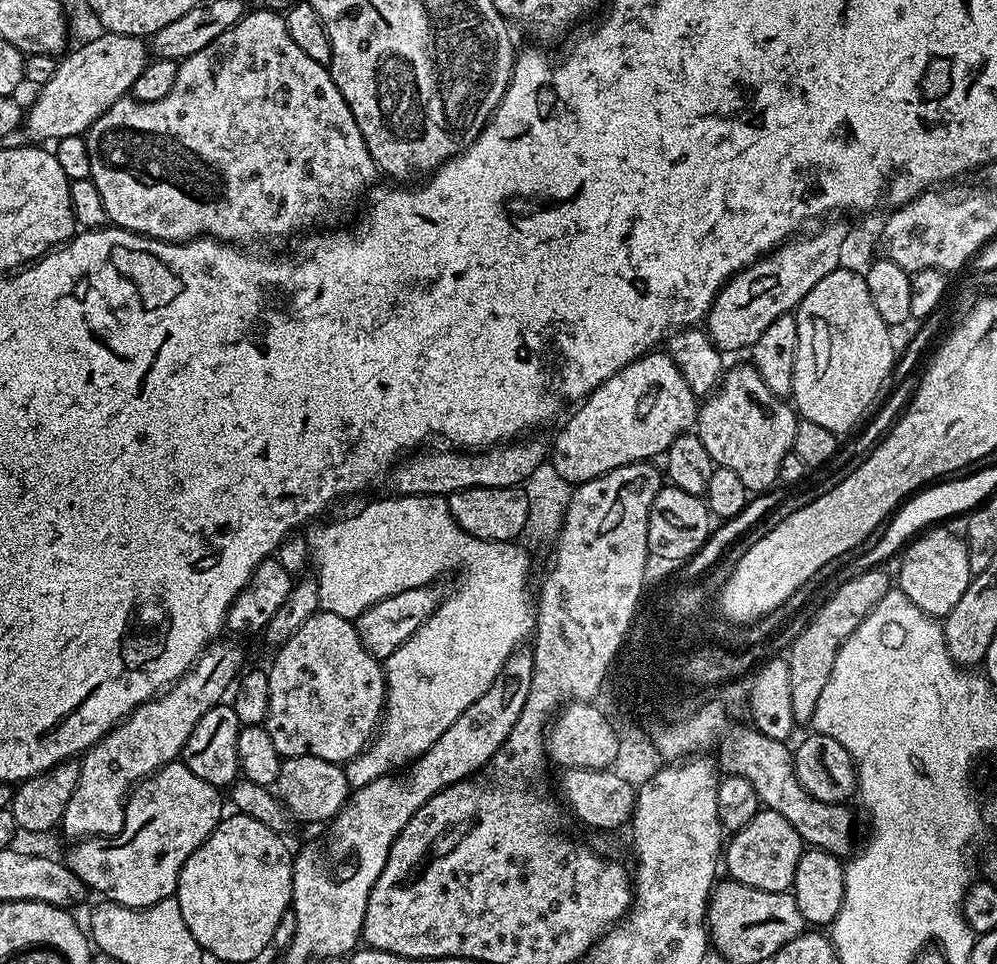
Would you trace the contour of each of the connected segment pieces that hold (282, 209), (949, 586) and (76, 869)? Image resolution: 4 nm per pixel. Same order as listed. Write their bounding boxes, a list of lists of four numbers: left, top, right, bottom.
[[86,11,378,246],[898,526,973,618],[66,762,226,908]]

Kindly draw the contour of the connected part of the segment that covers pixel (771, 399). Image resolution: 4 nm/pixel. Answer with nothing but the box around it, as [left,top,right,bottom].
[695,362,798,493]

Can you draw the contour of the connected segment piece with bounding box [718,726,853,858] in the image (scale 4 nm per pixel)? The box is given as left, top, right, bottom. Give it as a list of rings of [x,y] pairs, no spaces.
[[[748,726],[745,732],[733,734],[732,741],[725,746],[718,764],[725,773],[746,778],[750,786],[758,790],[761,805],[782,814],[782,818],[786,818],[786,822],[798,830],[805,845],[820,848],[841,858],[847,857],[853,851],[852,812],[848,809],[849,805],[818,802],[818,798],[806,794],[796,777],[793,749],[788,747],[785,741],[766,738],[755,727]]]

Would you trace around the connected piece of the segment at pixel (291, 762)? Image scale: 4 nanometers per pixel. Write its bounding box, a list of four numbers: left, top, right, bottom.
[274,756,350,825]

